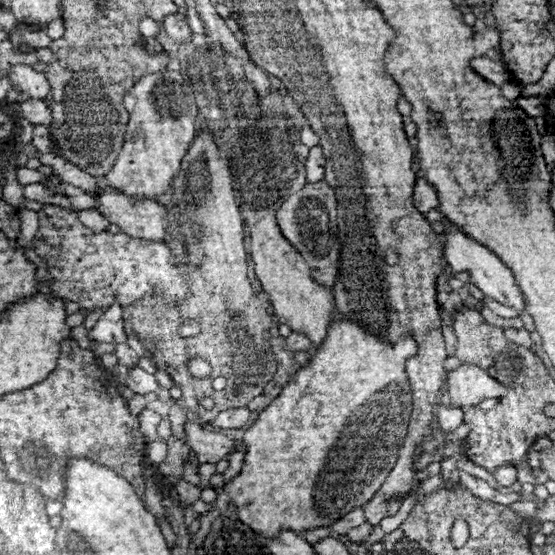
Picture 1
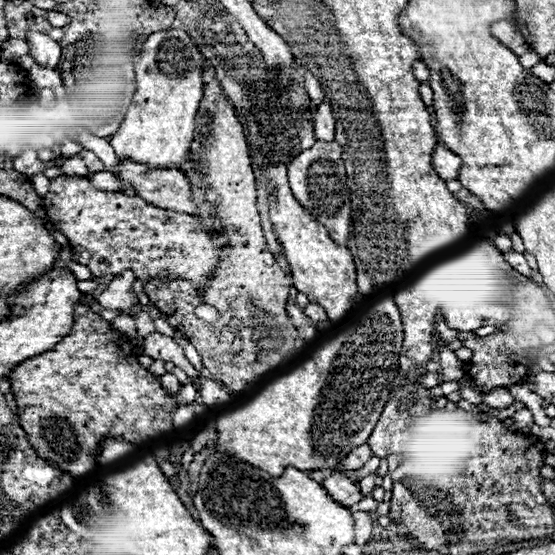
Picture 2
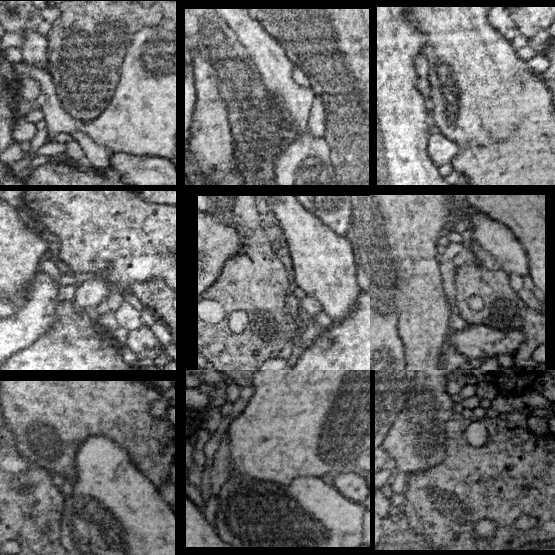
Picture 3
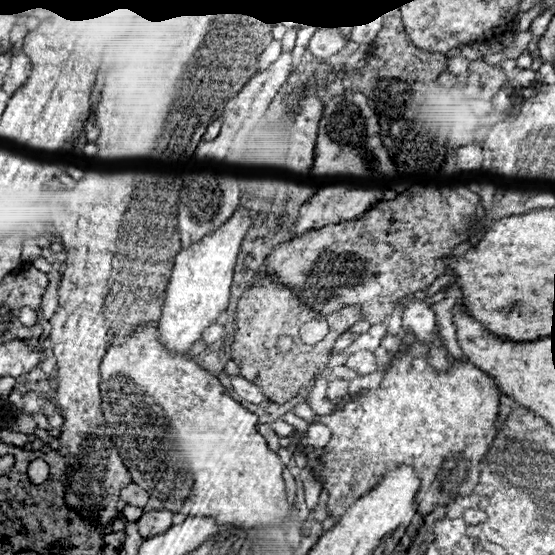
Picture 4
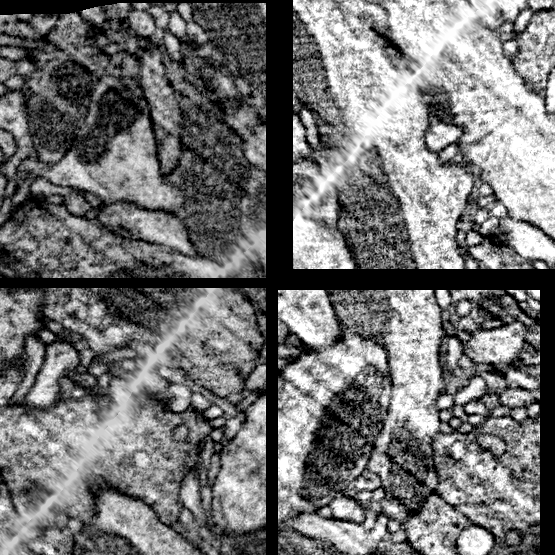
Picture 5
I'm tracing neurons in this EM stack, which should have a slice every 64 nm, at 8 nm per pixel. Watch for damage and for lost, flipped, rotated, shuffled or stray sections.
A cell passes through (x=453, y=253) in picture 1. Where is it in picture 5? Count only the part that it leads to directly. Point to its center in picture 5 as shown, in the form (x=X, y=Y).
(x=529, y=241)

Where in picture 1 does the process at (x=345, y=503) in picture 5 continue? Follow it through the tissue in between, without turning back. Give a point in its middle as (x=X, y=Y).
(x=334, y=553)

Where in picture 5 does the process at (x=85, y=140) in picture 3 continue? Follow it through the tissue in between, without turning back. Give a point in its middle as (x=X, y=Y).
(x=76, y=205)

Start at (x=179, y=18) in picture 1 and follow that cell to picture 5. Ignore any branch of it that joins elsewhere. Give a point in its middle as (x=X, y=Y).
(x=143, y=25)

